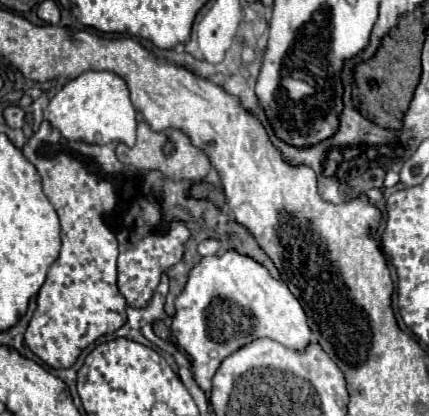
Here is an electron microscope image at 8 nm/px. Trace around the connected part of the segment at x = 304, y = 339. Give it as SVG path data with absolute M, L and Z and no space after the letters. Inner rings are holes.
M234 249L210 261L200 261L190 271L188 283L174 305L172 333L188 353L194 379L202 391L210 391L212 377L220 363L254 339L268 337L294 351L304 351L312 343L306 313L284 281L274 279L264 265Z

